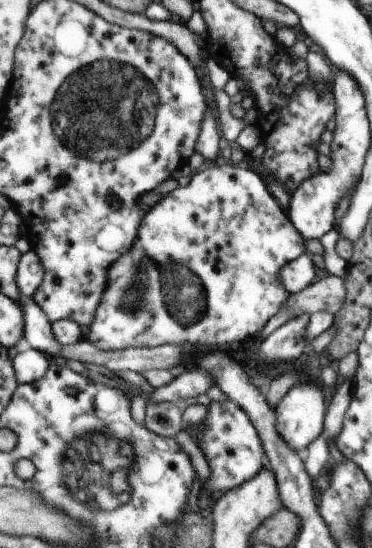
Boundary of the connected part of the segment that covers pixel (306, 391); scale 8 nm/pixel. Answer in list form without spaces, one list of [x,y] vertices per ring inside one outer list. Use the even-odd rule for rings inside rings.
[[[313,383],[291,387],[275,409],[277,431],[298,455],[322,432],[328,398]]]

